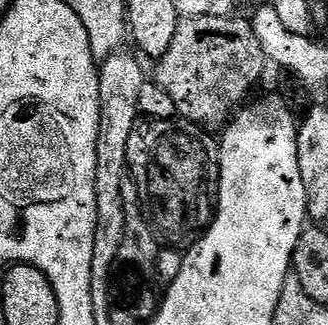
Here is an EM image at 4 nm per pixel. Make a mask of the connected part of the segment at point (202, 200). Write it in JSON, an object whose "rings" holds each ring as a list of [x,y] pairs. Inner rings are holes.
{"rings":[[[145,119],[131,131],[131,137],[127,142],[127,173],[132,177],[135,187],[139,191],[141,213],[145,216],[146,223],[153,230],[153,236],[164,242],[166,246],[188,247],[196,245],[197,238],[207,228],[206,217],[211,209],[211,198],[217,191],[221,159],[218,138],[212,137],[209,133],[212,132],[206,131],[202,126],[186,123],[181,119],[160,121],[158,125],[154,120]]]}

